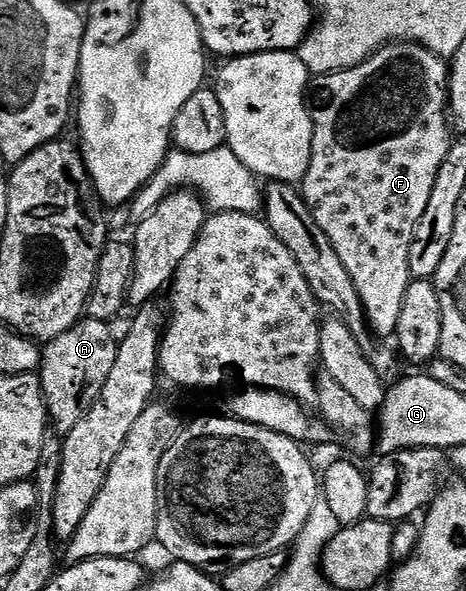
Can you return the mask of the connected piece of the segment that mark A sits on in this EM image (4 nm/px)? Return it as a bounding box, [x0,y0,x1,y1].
[37,319,119,435]

